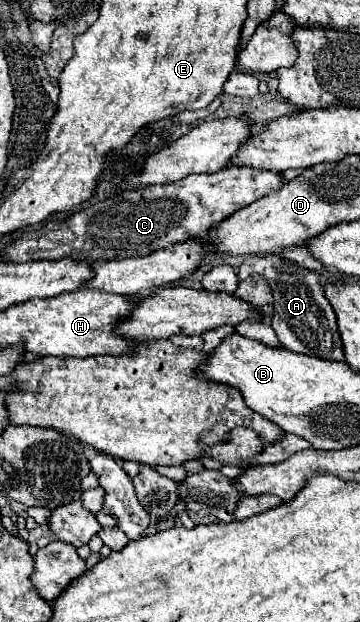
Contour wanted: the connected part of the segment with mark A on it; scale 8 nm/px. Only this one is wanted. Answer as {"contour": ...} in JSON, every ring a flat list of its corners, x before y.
{"contour":[[265,254,245,258,243,264,237,268,237,274,239,280,245,280,249,276,261,276,271,284,275,308,271,326,285,348,297,354,307,354,323,360,343,360,343,342,337,330,335,312,323,294,323,286,317,272,307,270,297,262,285,260,279,254]]}

